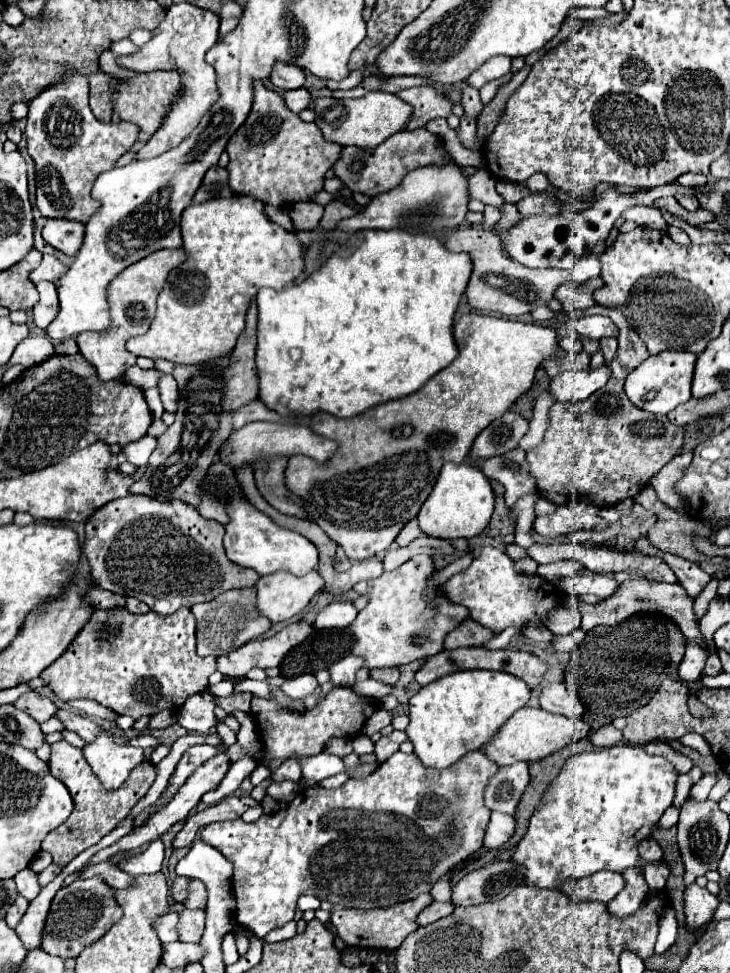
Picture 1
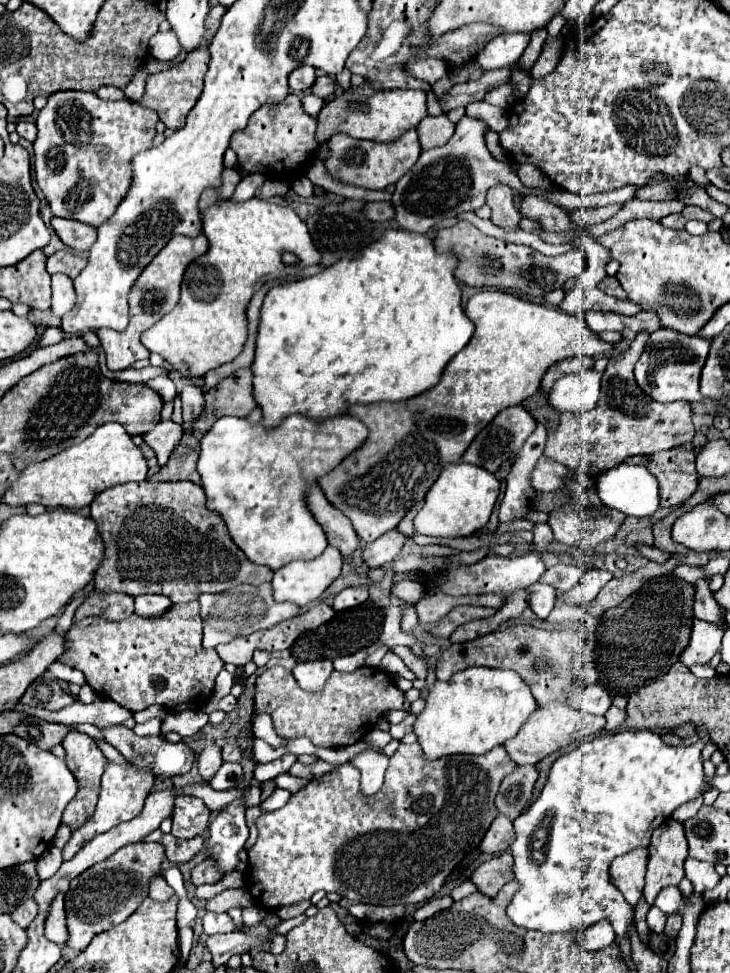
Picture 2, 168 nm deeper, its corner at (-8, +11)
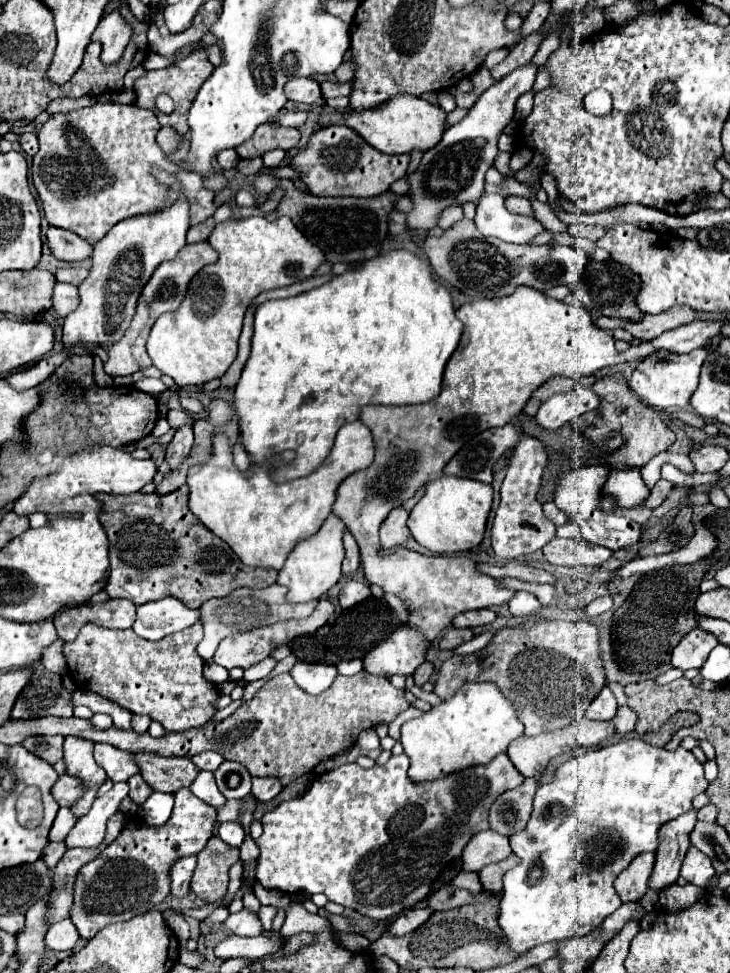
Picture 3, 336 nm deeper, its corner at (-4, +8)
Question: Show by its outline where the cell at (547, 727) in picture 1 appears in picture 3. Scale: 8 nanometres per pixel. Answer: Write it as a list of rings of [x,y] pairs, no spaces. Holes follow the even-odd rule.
[[[582,718],[582,720],[576,720],[572,722],[570,726],[566,728],[560,728],[560,730],[552,730],[552,732],[544,732],[540,736],[534,736],[534,738],[516,738],[510,746],[508,746],[508,758],[512,760],[512,764],[518,768],[518,772],[526,778],[540,778],[542,772],[546,770],[546,764],[566,752],[566,750],[574,750],[574,748],[592,748],[592,746],[598,746],[604,738],[612,736],[616,732],[616,726],[612,722],[594,722],[594,720],[588,720],[588,718]]]

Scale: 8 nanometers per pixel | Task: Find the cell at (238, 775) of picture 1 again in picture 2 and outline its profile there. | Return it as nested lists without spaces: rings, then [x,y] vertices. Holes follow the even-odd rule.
[[[222,763],[218,773],[210,779],[210,787],[218,789],[218,791],[234,789],[236,785],[240,785],[242,779],[244,779],[244,775],[242,775],[240,763]]]

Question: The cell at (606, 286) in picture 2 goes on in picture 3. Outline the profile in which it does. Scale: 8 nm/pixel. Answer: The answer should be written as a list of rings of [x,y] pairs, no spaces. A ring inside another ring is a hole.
[[[590,260],[586,264],[586,270],[582,274],[582,280],[574,286],[576,300],[586,306],[594,316],[610,316],[610,318],[622,318],[630,322],[642,320],[642,312],[636,306],[634,294],[642,286],[642,280],[638,280],[636,272],[630,272],[626,268],[620,268],[616,260],[606,260],[606,262],[596,262]]]

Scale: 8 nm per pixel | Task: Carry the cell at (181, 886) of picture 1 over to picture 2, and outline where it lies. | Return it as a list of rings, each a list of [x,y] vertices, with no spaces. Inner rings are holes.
[[[204,859],[202,863],[198,863],[192,869],[190,881],[194,885],[204,885],[204,883],[216,883],[216,881],[220,881],[220,873],[216,869],[216,863],[214,861],[208,861],[208,859]]]

